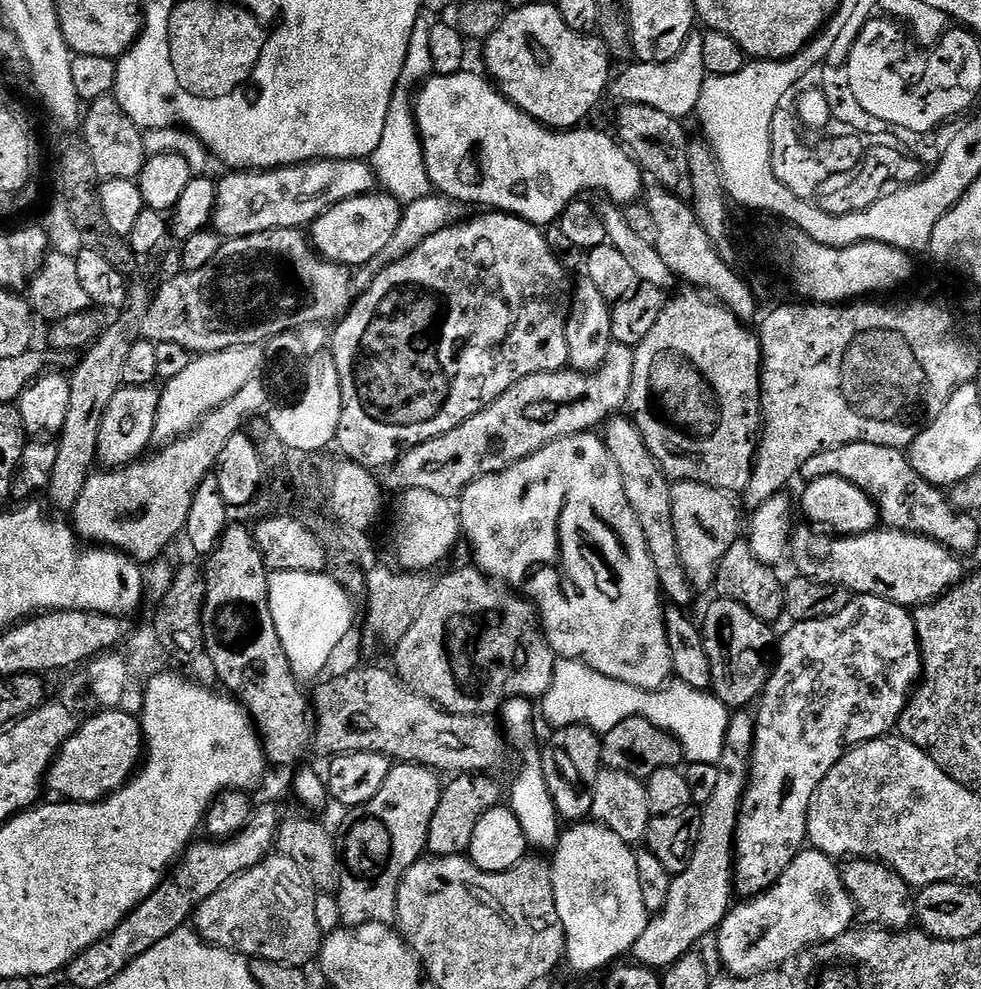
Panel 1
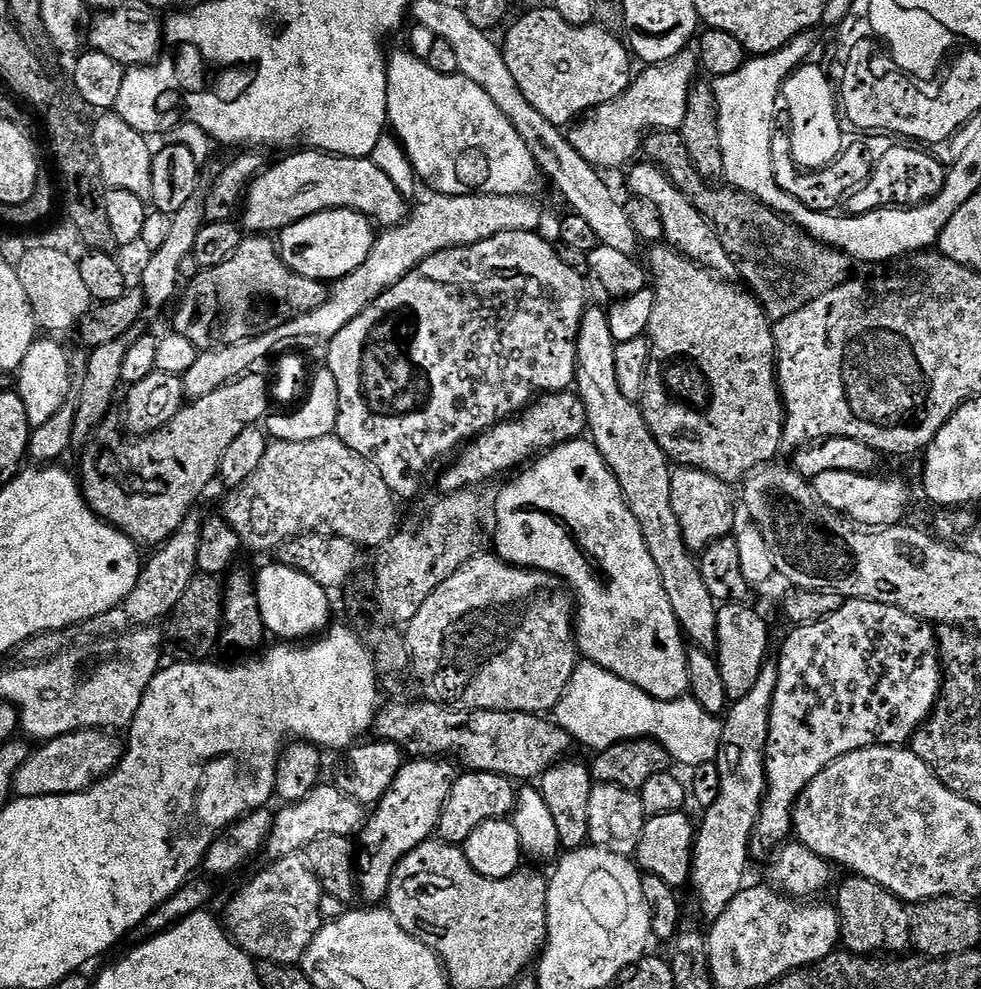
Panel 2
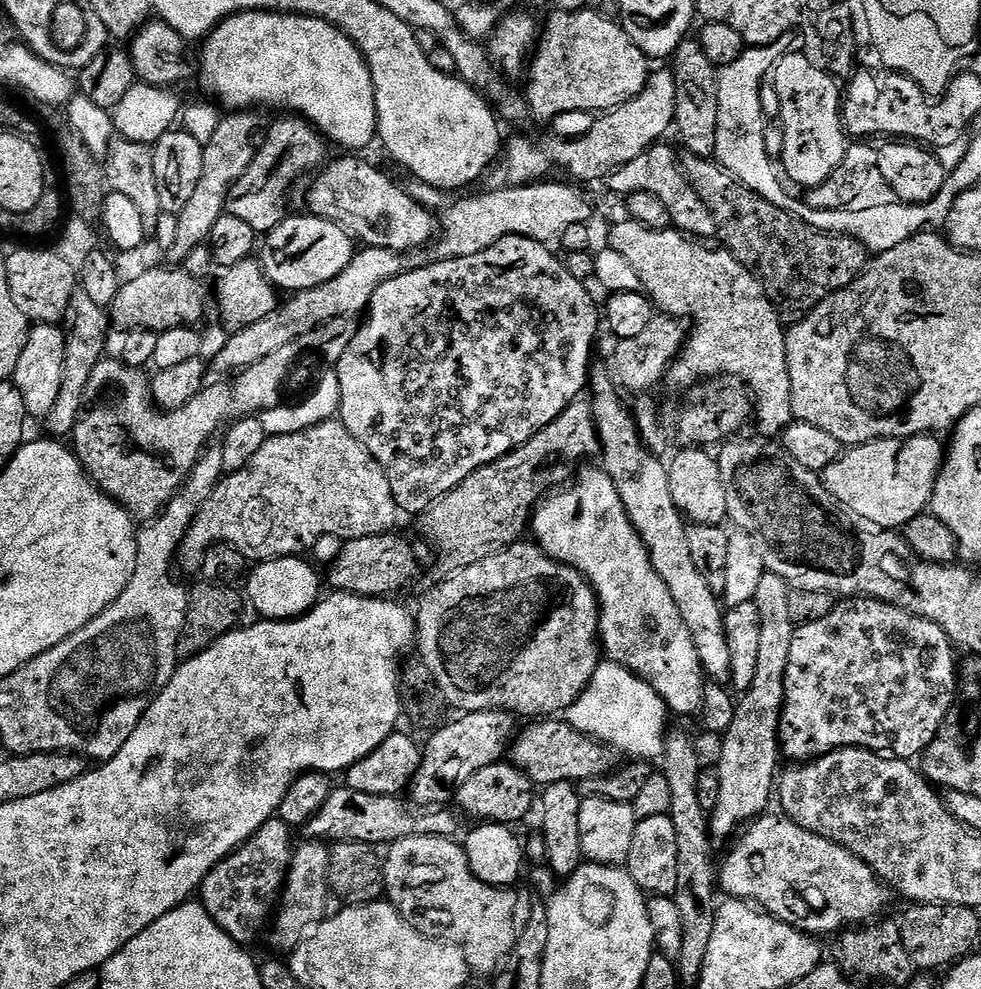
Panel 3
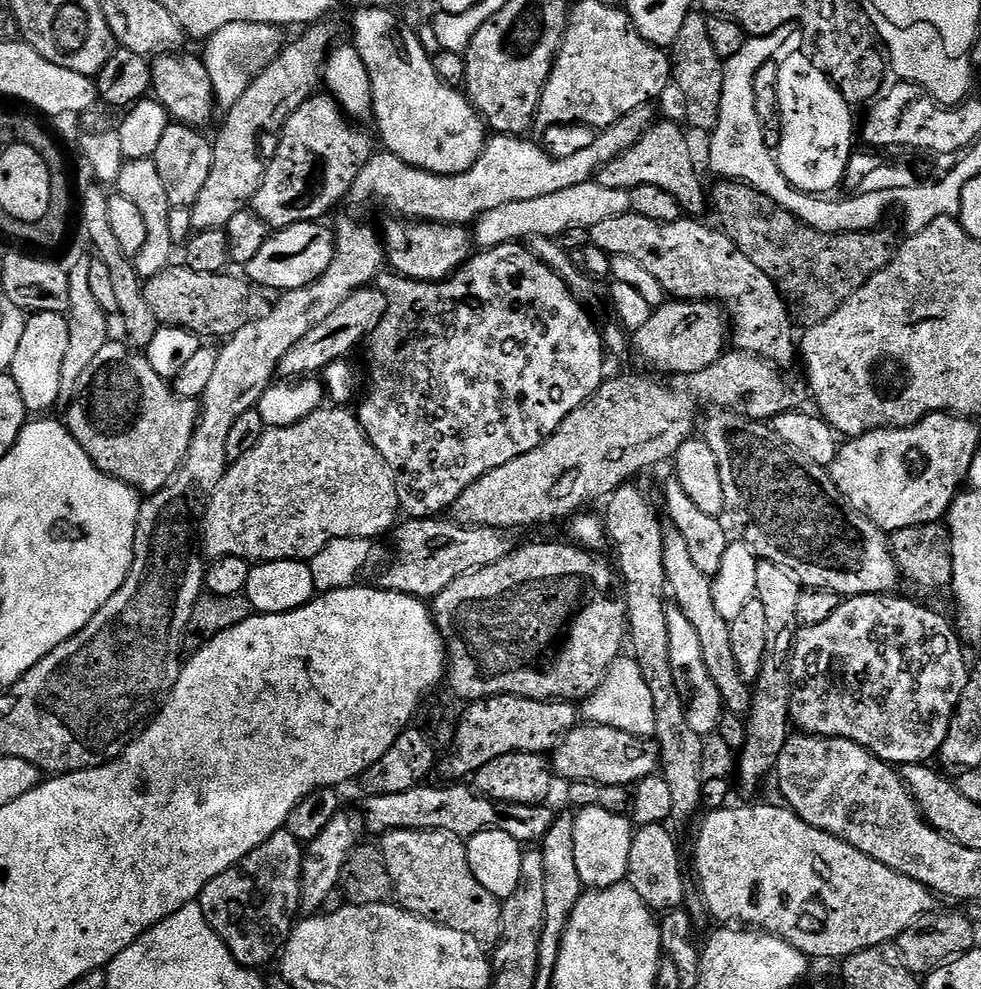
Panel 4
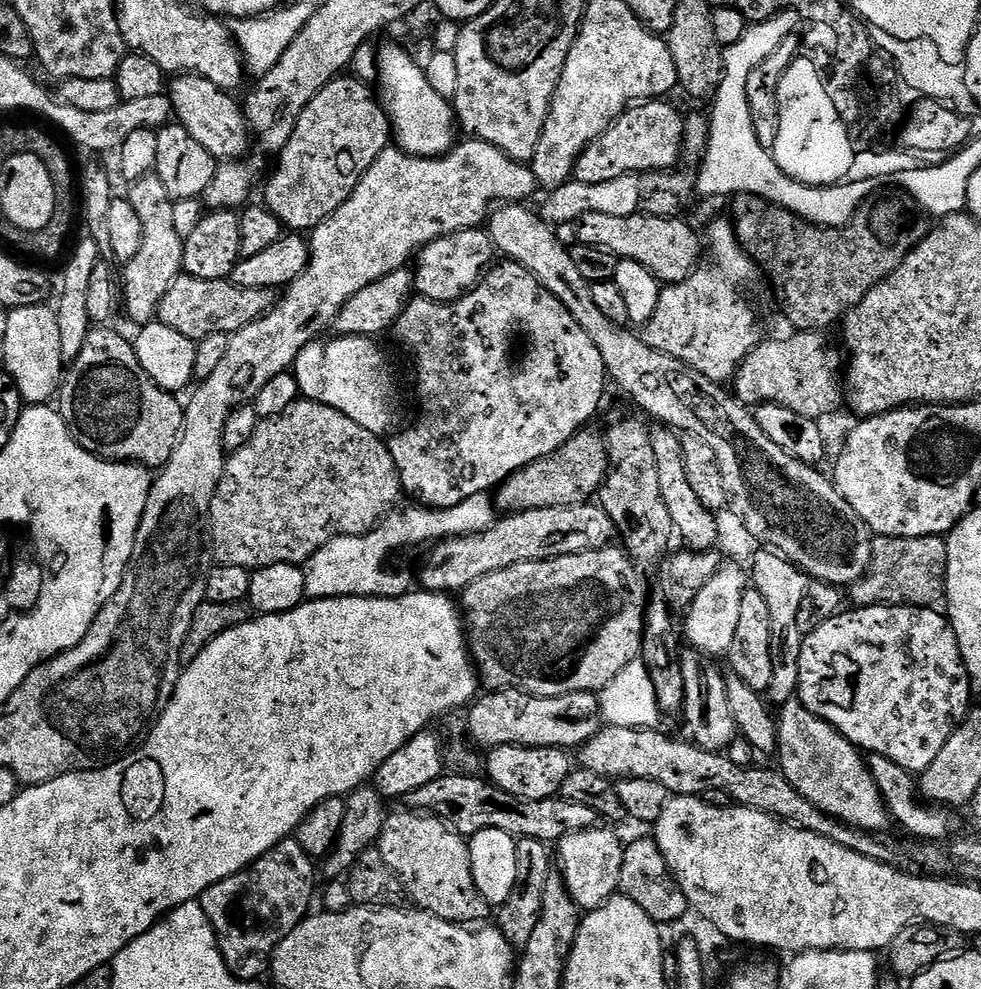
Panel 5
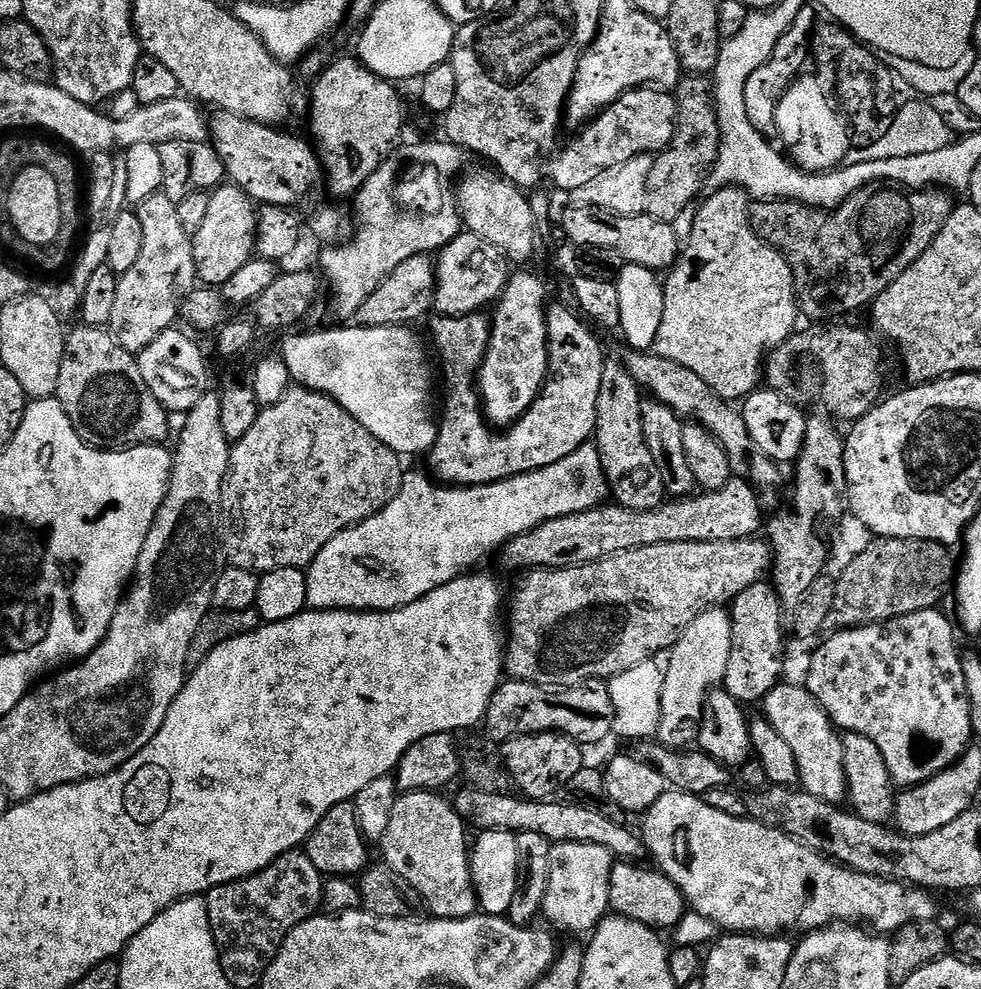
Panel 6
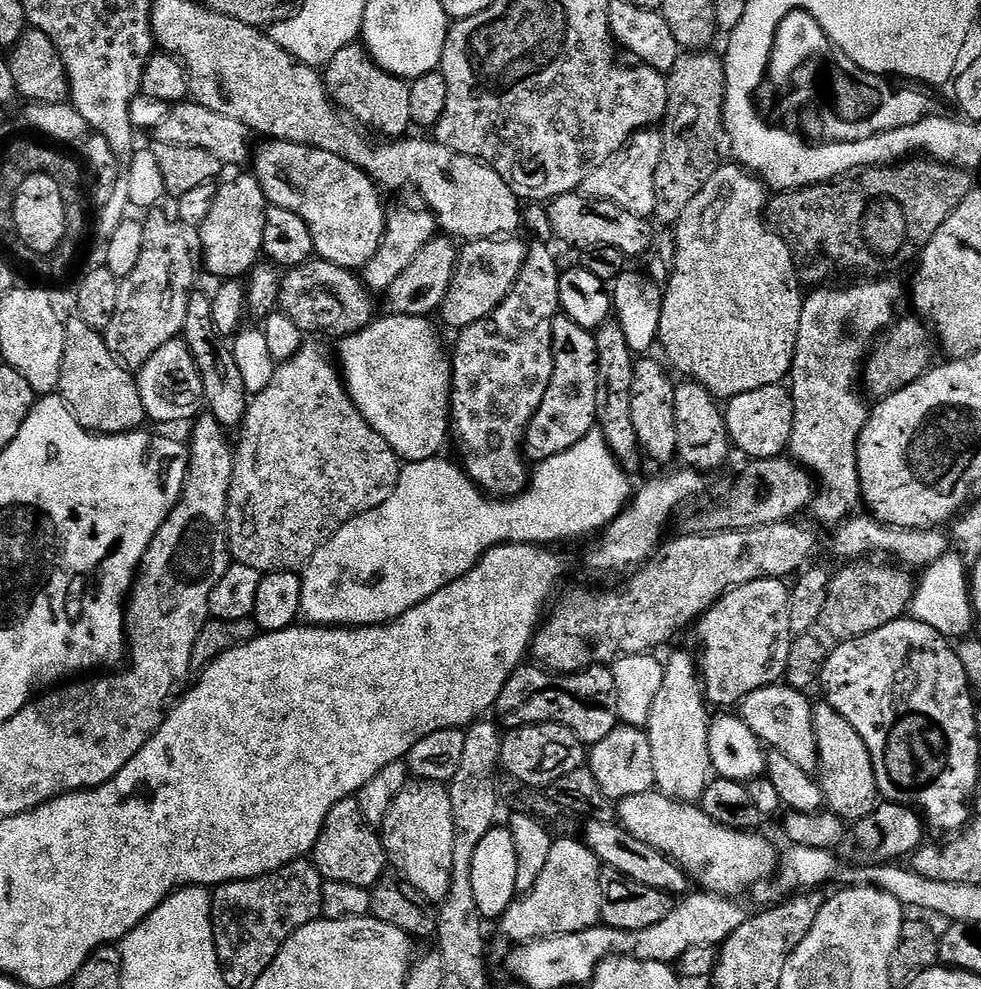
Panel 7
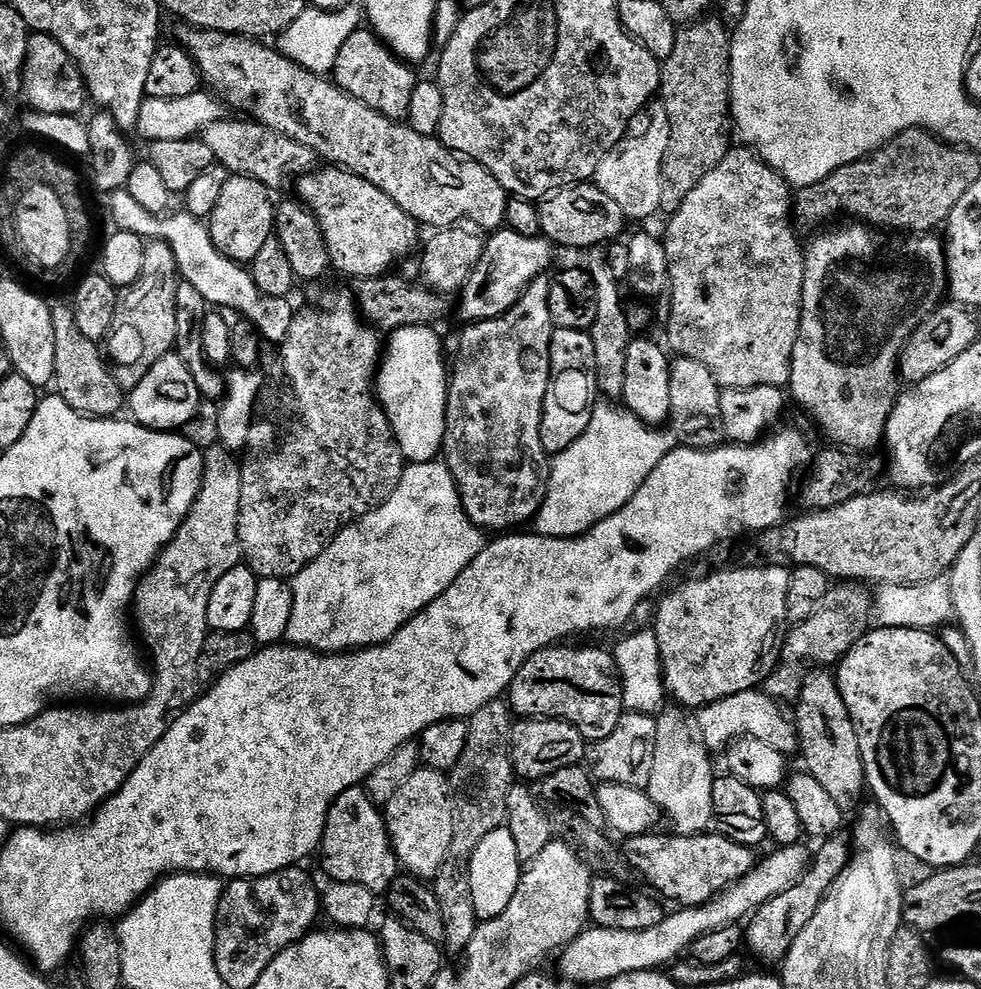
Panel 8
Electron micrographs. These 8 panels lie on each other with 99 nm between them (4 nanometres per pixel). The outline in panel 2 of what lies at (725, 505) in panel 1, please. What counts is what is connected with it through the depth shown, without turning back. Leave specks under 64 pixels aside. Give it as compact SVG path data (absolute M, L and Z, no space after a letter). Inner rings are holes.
M680 466L673 471L670 502L674 506L674 518L678 518L678 526L682 526L682 538L693 554L703 552L716 540L733 535L737 524L736 508L732 505L732 488L729 481L714 478L714 474L706 474L697 468Z

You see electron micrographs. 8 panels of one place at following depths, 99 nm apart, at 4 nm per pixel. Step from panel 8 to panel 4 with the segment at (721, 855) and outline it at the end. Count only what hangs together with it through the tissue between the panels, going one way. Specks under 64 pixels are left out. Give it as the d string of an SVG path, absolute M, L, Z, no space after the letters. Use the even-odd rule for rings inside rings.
M425 782L411 788L402 790L402 794L378 794L368 796L362 807L362 819L364 827L370 833L373 832L376 838L382 838L387 832L398 830L442 830L452 832L459 840L467 841L474 834L490 830L502 830L502 834L510 834L510 838L517 840L521 846L532 846L543 840L544 835L550 830L550 826L556 821L557 813L548 809L547 803L523 804L522 802L498 802L488 796L481 796L475 787L464 782L440 782L444 784L432 784Z

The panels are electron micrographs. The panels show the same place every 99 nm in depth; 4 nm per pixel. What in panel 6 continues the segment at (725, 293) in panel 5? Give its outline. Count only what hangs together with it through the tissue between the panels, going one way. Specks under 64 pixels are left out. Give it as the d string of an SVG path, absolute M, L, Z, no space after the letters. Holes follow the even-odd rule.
M729 186L727 188L715 189L711 194L713 196L705 195L699 201L698 207L694 212L695 216L689 236L683 241L682 251L676 263L672 265L667 273L667 276L669 275L668 280L666 276L666 279L663 281L664 305L662 306L662 326L658 326L658 338L656 339L654 351L656 355L666 358L670 362L678 362L678 366L686 366L686 370L692 370L694 374L698 374L698 378L702 378L702 382L706 382L706 386L710 386L710 390L714 390L722 399L729 402L740 402L743 401L744 397L757 391L759 384L756 383L761 383L762 369L767 361L768 353L775 350L778 346L782 346L782 342L786 342L793 332L797 331L796 316L798 317L798 305L796 303L796 288L794 286L794 278L792 277L792 267L786 262L786 258L777 248L772 248L766 242L762 242L762 238L758 238L758 234L754 234L754 230L748 221L748 210L750 207L748 193L743 188Z

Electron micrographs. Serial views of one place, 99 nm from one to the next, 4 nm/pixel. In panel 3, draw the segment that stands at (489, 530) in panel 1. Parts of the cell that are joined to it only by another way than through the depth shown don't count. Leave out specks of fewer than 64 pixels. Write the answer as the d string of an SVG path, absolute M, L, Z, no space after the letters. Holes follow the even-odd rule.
M603 467L583 468L575 473L576 484L569 483L560 490L565 492L557 491L549 495L533 511L530 521L531 535L536 535L535 543L550 558L582 573L588 580L588 585L596 592L596 599L600 602L598 644L603 655L645 680L660 695L669 713L676 715L677 712L680 716L695 717L704 697L706 673L700 665L698 650L690 638L690 630L686 630L686 622L682 622L682 614L678 614L678 606L674 606L674 598L670 598L666 582L658 578L646 546L626 514L614 482L605 474Z

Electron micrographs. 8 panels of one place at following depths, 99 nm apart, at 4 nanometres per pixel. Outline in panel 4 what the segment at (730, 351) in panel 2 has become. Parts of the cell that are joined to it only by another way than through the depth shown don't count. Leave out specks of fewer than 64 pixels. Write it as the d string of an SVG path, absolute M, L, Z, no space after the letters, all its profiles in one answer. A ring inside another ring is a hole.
M629 210L621 216L598 222L598 226L590 229L590 244L611 257L634 258L634 262L638 262L642 270L658 280L662 290L672 300L706 300L722 306L730 321L730 344L735 351L761 356L763 360L777 366L785 366L792 359L795 361L798 344L794 336L792 340L792 317L789 316L788 305L784 303L774 282L770 282L770 278L766 278L766 274L762 274L762 270L758 270L758 266L754 266L754 262L750 262L750 258L746 258L746 254L742 254L742 250L738 250L738 246L734 246L731 238L719 227L707 228L700 223L704 222L696 218L681 218L678 222L665 224L650 222L650 218L642 218Z

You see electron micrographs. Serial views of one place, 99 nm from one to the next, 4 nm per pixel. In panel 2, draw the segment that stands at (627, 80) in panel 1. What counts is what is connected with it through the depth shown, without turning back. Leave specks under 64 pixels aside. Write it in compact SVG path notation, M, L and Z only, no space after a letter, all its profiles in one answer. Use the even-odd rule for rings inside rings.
M685 50L674 54L674 58L666 58L666 62L641 69L641 72L639 69L635 73L632 83L621 96L592 109L575 125L576 136L571 137L572 145L578 154L582 154L582 158L586 158L586 162L598 170L623 169L631 165L641 155L647 133L678 130L682 126L682 118L686 118L686 102L690 98L692 85L698 80L697 53Z

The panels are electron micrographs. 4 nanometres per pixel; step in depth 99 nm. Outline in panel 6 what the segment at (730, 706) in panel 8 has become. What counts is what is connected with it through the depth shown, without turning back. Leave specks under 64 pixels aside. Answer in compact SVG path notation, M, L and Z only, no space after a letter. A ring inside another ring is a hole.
M781 682L762 701L762 714L782 734L782 738L794 749L798 762L799 787L805 792L822 798L822 802L843 805L848 795L846 770L842 766L841 733L837 731L819 702L808 692L807 687Z

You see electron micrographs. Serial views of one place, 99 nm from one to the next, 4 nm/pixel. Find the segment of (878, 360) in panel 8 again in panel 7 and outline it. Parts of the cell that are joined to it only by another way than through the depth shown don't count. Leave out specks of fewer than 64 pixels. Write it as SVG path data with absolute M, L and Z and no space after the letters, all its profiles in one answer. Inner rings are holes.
M872 278L867 282L852 282L849 288L828 288L832 286L820 286L815 290L809 291L804 296L804 305L802 306L802 322L798 322L798 342L794 350L794 362L792 363L792 371L790 373L790 391L792 393L792 401L794 402L794 430L790 434L790 442L788 443L788 452L791 459L797 464L807 468L812 473L815 483L818 485L816 489L816 497L812 499L810 505L810 513L820 524L832 524L831 526L839 526L853 515L861 507L862 497L860 494L860 475L858 474L858 466L856 465L856 447L858 446L858 438L860 431L866 426L868 421L868 413L870 404L862 395L862 369L865 367L869 351L873 344L876 343L878 337L885 330L892 327L897 319L896 307L900 304L900 295L905 295L906 288L896 281L896 278Z

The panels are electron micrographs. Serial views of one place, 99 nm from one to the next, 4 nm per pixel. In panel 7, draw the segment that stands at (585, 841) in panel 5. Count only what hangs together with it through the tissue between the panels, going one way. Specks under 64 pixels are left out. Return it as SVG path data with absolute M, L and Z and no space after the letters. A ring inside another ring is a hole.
M560 838L553 839L552 849L546 861L546 866L542 866L542 874L538 874L538 882L534 882L534 886L528 892L523 893L519 898L513 900L512 905L506 909L504 915L498 921L500 932L506 939L512 940L513 945L526 944L529 940L542 940L546 936L561 936L562 934L574 934L578 930L586 930L587 928L595 928L601 923L600 919L600 903L602 902L602 894L600 893L600 874L602 865L597 856L595 856L583 839L576 838L576 840L560 840Z

